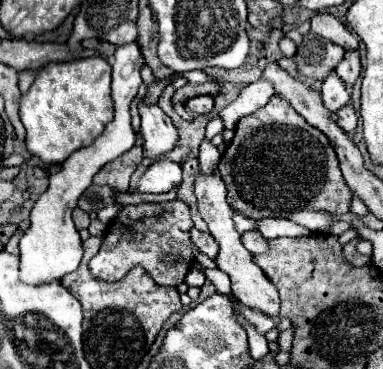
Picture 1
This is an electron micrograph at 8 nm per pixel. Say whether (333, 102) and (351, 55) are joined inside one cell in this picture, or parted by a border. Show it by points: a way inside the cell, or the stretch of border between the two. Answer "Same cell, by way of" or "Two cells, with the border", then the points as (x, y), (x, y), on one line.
Two cells, with the border (335, 73), (346, 83), (346, 86), (351, 90)

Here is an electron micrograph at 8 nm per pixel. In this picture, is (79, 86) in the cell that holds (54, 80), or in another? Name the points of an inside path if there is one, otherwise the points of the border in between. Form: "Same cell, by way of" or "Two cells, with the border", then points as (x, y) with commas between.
Same cell, by way of (63, 79)

